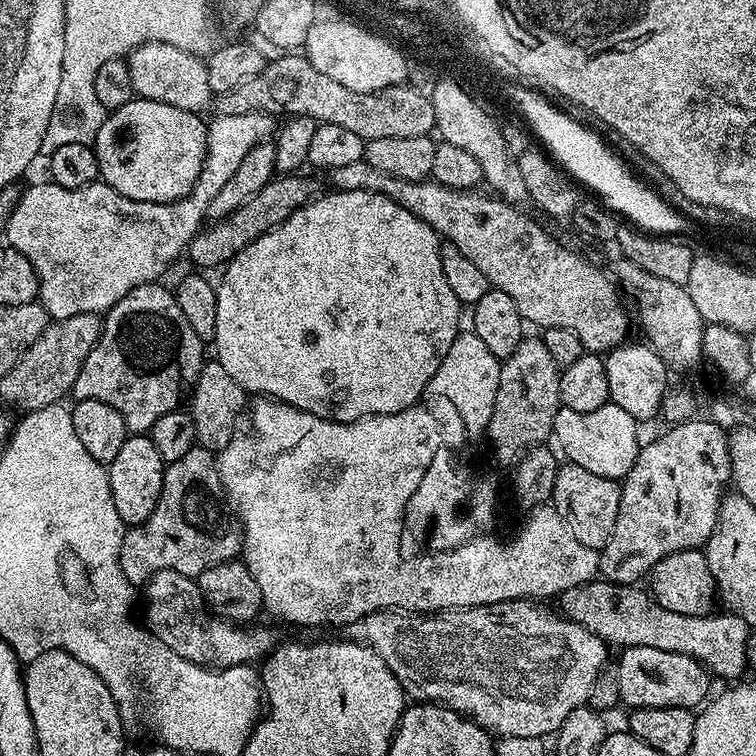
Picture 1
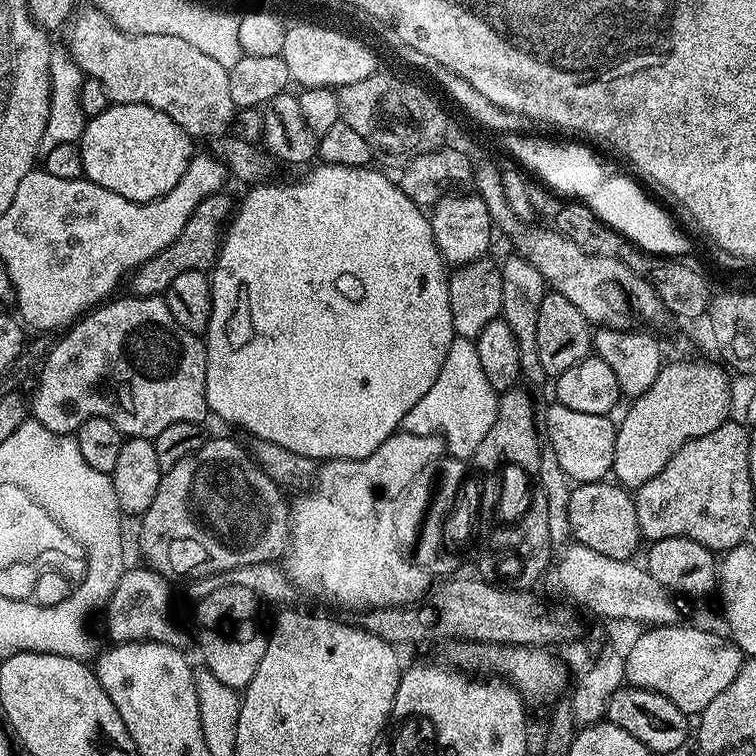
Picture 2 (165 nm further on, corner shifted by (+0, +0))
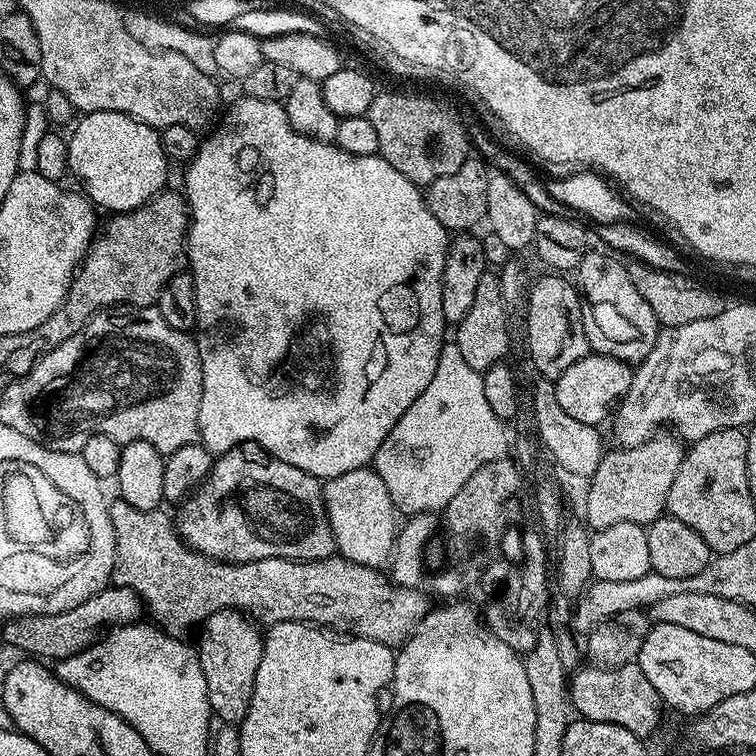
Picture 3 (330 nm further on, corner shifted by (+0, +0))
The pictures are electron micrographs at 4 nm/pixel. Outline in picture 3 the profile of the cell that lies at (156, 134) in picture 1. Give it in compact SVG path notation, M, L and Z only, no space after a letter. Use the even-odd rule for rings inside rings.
M90 112L81 115L71 129L68 141L68 171L81 184L83 195L91 200L97 209L105 208L108 214L132 212L143 206L150 198L165 191L170 161L162 148L160 133L150 125L136 120L126 113Z

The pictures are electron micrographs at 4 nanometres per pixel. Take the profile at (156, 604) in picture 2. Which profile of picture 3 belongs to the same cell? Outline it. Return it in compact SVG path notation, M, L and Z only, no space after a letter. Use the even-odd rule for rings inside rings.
M109 586L94 594L94 598L87 598L86 602L64 613L53 616L34 614L9 619L5 623L8 625L4 628L4 640L12 648L21 648L24 651L21 653L29 657L39 658L44 662L59 662L95 644L101 639L105 629L118 628L121 624L137 623L141 619L140 612L142 616L140 595L133 588Z

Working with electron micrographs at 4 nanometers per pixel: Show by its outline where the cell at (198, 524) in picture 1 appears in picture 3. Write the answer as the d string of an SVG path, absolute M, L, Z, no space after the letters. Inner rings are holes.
M235 444L229 452L221 452L212 461L212 468L194 495L179 505L178 531L188 547L213 560L245 564L262 558L287 560L325 560L337 555L336 539L330 530L324 509L321 481L315 476L274 458L257 444Z

